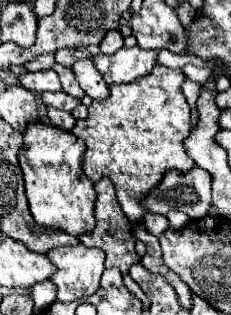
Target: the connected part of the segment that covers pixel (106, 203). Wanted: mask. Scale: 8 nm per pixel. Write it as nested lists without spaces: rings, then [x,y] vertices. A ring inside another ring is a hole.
[[[101,179],[95,183],[95,191],[97,191],[97,203],[95,203],[95,219],[97,219],[97,225],[91,233],[85,233],[79,237],[79,241],[85,245],[85,247],[99,247],[107,253],[107,265],[109,267],[119,267],[123,273],[127,273],[127,269],[133,265],[133,263],[139,263],[139,255],[135,253],[135,237],[131,233],[131,223],[129,219],[125,217],[125,213],[121,211],[119,207],[119,201],[115,197],[115,189],[111,185],[111,181],[107,179]]]

